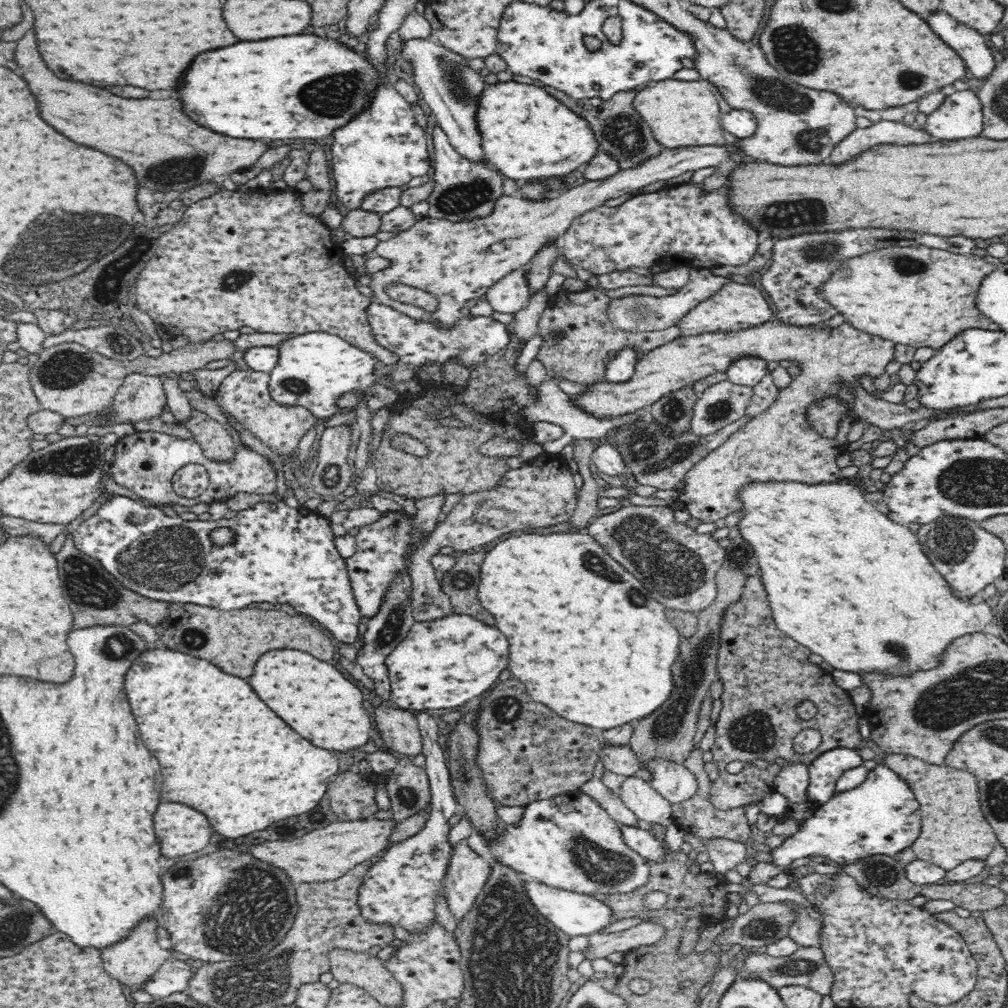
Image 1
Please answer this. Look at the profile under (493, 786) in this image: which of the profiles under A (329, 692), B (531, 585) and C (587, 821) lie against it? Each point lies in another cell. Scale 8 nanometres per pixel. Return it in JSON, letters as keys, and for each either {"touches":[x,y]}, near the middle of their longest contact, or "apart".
{"A":"apart","B":{"touches":[563,716]},"C":{"touches":[551,797]}}

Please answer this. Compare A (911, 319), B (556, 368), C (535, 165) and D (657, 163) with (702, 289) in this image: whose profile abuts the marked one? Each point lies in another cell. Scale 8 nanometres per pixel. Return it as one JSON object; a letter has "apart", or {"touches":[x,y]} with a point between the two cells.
{"A":"apart","B":{"touches":[632,331]},"C":"apart","D":"apart"}

